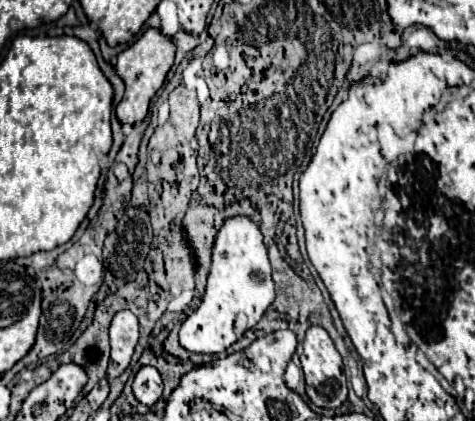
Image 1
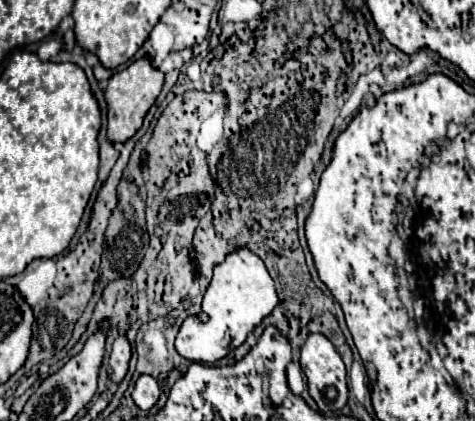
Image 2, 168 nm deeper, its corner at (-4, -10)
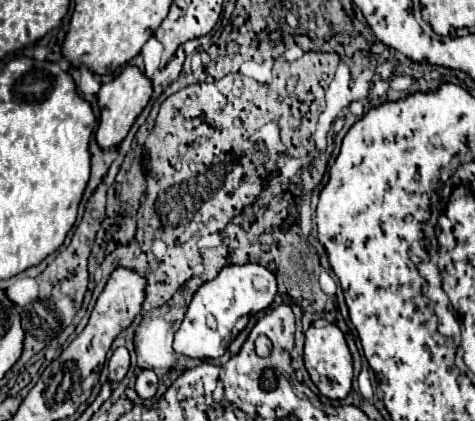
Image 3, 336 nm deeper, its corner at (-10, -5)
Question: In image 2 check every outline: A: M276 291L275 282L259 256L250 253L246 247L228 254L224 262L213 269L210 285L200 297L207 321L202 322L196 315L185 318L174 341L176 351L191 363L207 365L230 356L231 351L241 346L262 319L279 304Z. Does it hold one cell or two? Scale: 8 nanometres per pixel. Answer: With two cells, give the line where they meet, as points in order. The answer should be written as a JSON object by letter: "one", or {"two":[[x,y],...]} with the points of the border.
{"A":"one"}

